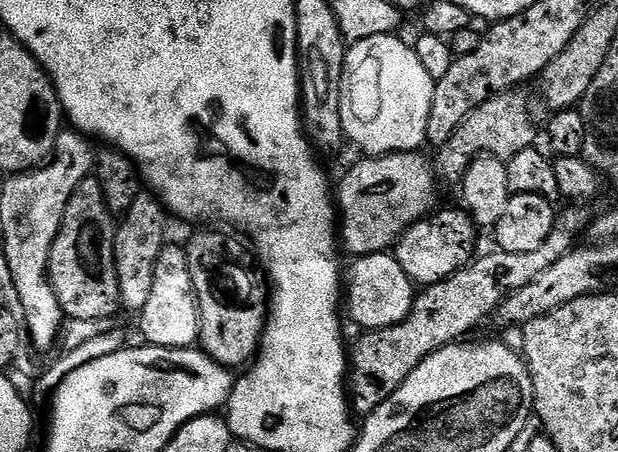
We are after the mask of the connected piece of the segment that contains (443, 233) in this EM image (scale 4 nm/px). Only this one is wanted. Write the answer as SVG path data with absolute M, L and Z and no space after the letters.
M464 210L440 211L406 229L395 244L395 254L399 265L403 265L403 273L411 277L414 285L420 285L422 288L451 277L456 271L468 267L475 258L473 250L477 247L479 234L477 224Z

